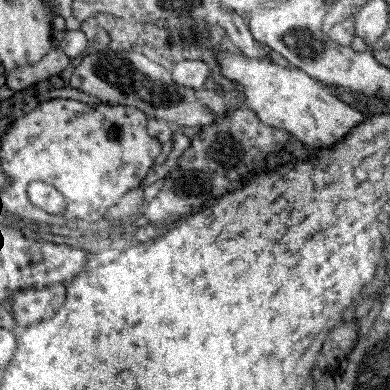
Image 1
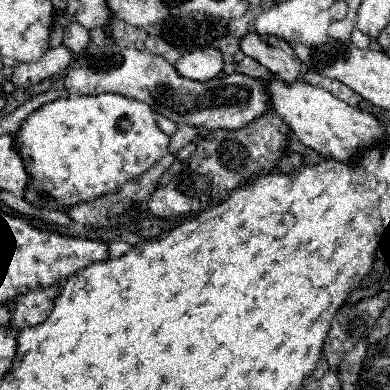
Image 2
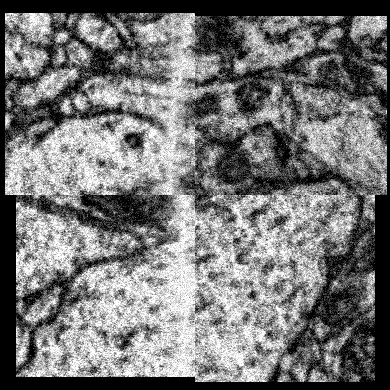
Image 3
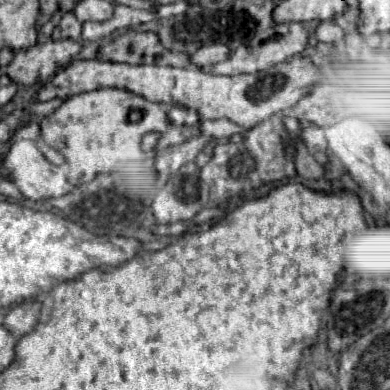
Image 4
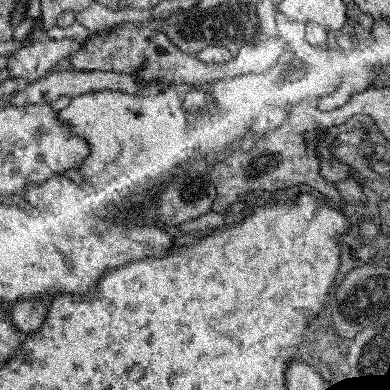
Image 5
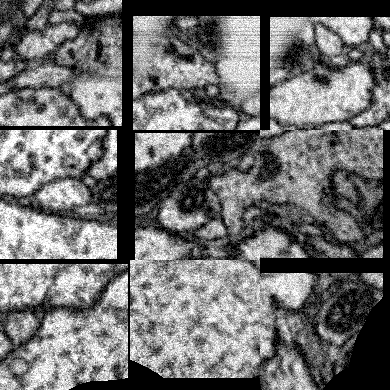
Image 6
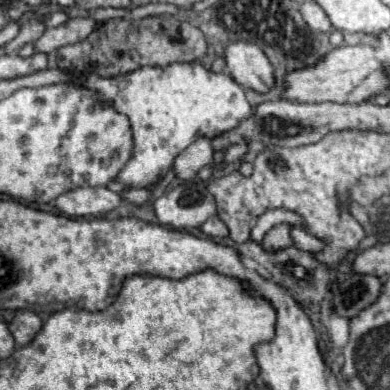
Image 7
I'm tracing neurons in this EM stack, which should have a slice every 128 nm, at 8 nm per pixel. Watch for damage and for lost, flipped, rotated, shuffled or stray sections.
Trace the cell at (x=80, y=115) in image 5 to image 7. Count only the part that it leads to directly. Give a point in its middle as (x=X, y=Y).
(x=169, y=106)

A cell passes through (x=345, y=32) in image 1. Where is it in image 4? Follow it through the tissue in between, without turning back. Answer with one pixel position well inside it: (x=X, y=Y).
(x=328, y=31)

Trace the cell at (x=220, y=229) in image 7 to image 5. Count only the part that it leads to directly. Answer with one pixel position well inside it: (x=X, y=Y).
(x=210, y=221)

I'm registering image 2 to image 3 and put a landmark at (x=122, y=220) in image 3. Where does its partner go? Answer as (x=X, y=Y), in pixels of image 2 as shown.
(x=106, y=226)

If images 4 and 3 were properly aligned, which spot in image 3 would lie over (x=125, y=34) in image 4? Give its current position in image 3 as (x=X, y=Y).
(x=130, y=54)

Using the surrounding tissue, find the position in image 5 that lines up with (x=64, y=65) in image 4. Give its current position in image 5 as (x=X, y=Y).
(x=57, y=69)

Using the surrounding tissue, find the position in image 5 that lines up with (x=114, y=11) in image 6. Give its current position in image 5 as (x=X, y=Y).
(x=116, y=20)

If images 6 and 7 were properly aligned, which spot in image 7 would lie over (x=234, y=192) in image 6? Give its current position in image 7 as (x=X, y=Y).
(x=229, y=190)

